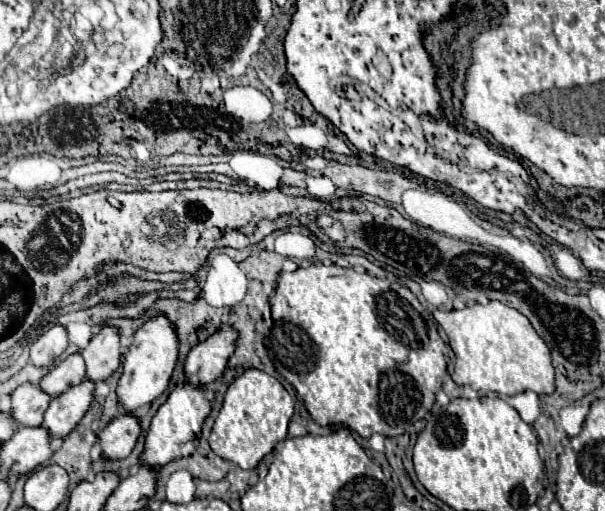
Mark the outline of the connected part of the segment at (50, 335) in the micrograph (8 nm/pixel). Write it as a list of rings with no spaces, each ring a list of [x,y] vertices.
[[[56,324],[48,328],[48,332],[30,346],[30,362],[38,368],[50,368],[56,364],[56,360],[62,356],[66,348],[68,348],[66,330]]]

